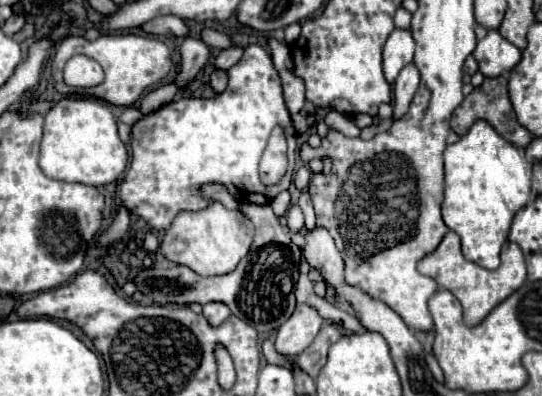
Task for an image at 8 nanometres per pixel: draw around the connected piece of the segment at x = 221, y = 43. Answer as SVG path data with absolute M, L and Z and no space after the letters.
M203 27L201 39L203 39L209 47L217 47L217 49L229 49L229 47L233 47L233 41L231 41L229 35L225 35L225 33L221 33L221 31L215 31L215 29L209 29L209 27Z

